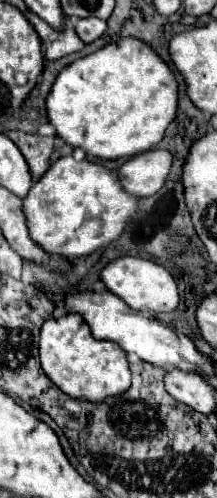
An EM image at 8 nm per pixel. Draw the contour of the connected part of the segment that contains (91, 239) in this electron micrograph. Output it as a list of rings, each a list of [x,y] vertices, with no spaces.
[[[58,158],[46,176],[38,180],[24,198],[24,214],[30,236],[50,254],[78,258],[118,240],[132,216],[138,212],[138,196],[126,194],[118,182],[118,174],[94,160]]]

